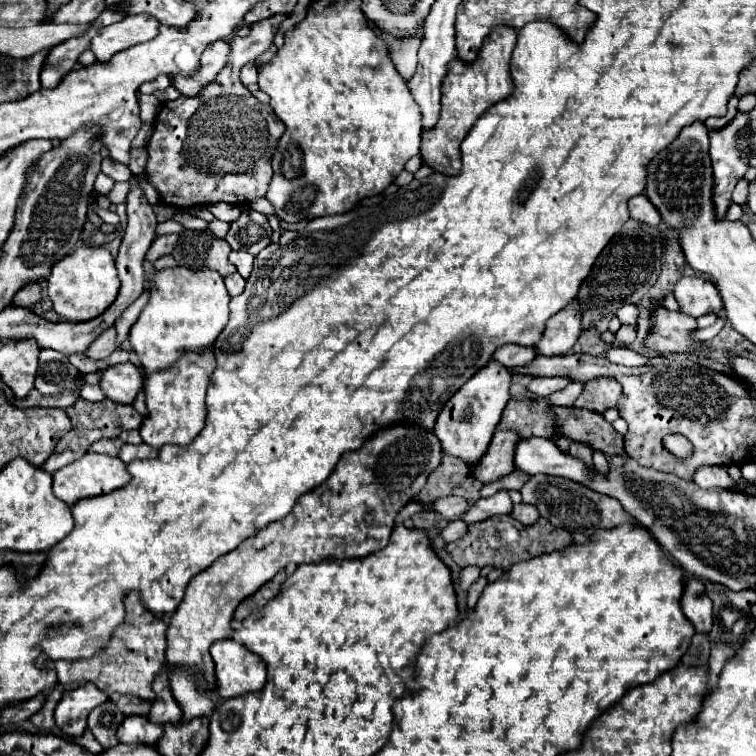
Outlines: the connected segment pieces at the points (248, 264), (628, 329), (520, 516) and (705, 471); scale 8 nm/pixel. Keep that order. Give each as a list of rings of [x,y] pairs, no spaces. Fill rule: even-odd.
[[[232,251],[232,253],[230,253],[230,261],[232,261],[234,267],[238,269],[238,273],[240,273],[244,279],[248,279],[248,275],[250,275],[250,271],[252,271],[252,261],[254,261],[254,257],[248,255],[246,251]]]
[[[622,325],[620,331],[616,333],[616,341],[624,343],[624,345],[630,345],[634,339],[636,339],[636,327],[634,325]]]
[[[520,503],[520,505],[514,505],[512,517],[514,517],[518,523],[522,523],[524,527],[528,527],[528,525],[536,523],[540,515],[538,515],[538,509],[536,509],[534,505],[524,505],[524,503]]]
[[[702,467],[700,471],[696,471],[694,475],[694,483],[702,489],[712,489],[712,487],[722,487],[722,489],[738,489],[738,491],[744,491],[748,487],[748,481],[742,477],[742,479],[732,479],[728,475],[728,469],[726,467]]]

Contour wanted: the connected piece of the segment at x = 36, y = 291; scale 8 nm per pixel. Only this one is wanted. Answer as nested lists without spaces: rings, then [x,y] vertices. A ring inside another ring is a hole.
[[[30,285],[30,287],[24,287],[16,293],[14,297],[14,305],[22,305],[22,307],[30,307],[30,305],[36,305],[40,301],[40,287],[38,285]]]

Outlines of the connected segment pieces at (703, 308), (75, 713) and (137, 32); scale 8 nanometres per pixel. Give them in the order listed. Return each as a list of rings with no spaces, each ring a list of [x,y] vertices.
[[[682,277],[674,287],[674,297],[682,313],[694,319],[706,313],[720,313],[724,309],[716,285],[702,277]]]
[[[86,683],[84,687],[78,687],[74,691],[66,691],[62,701],[56,707],[56,713],[54,713],[56,725],[68,737],[82,735],[86,731],[88,713],[106,701],[108,701],[108,695],[102,693],[94,683]]]
[[[128,15],[114,25],[102,27],[100,35],[92,39],[90,51],[98,63],[106,63],[114,53],[154,39],[158,35],[158,27],[160,23],[150,15]]]

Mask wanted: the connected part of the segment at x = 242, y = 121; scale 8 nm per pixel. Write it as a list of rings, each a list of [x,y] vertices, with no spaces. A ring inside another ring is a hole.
[[[274,15],[272,19],[264,19],[260,23],[250,25],[248,37],[232,37],[230,39],[230,57],[224,65],[224,71],[216,77],[214,83],[210,83],[198,97],[178,97],[176,101],[166,101],[156,117],[152,137],[148,141],[148,165],[146,165],[146,177],[150,185],[160,195],[160,201],[164,205],[190,209],[190,207],[202,207],[210,203],[230,203],[230,205],[244,205],[252,203],[258,197],[266,195],[268,183],[272,179],[272,167],[270,157],[272,151],[276,151],[276,143],[280,141],[284,133],[284,125],[280,119],[264,107],[238,79],[240,67],[246,63],[254,63],[260,53],[264,53],[274,39],[274,33],[278,31],[278,25],[286,19],[286,15]]]

